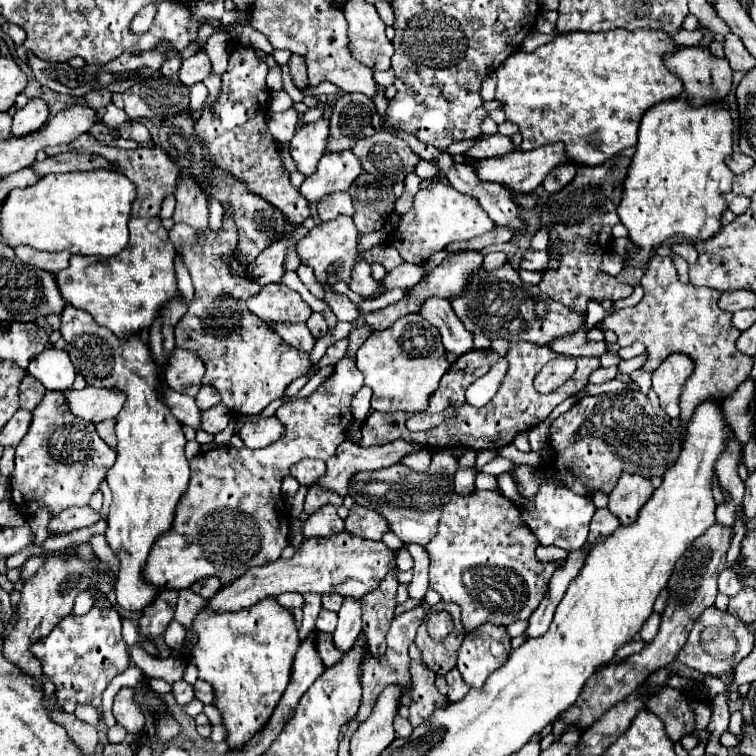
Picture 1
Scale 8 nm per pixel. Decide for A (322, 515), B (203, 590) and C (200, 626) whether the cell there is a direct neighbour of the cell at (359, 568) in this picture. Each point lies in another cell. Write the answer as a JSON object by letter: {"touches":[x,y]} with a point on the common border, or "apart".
{"A":{"touches":[326,537]},"B":{"touches":[214,594]},"C":{"touches":[243,608]}}

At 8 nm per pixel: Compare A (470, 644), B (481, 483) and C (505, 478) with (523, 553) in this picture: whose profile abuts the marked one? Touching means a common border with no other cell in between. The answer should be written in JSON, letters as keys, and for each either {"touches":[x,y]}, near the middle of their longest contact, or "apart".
{"A":{"touches":[483,624]},"B":{"touches":[486,489]},"C":{"touches":[504,496]}}

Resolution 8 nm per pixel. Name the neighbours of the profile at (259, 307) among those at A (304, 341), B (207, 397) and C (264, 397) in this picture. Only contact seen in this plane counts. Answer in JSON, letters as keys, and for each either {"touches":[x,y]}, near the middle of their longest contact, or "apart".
{"A":{"touches":[288,323]},"B":"apart","C":{"touches":[255,314]}}

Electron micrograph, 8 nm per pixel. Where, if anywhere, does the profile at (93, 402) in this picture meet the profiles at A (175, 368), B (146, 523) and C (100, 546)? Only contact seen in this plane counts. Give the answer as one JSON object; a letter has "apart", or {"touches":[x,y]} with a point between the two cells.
{"A":"apart","B":{"touches":[114,387]},"C":"apart"}

